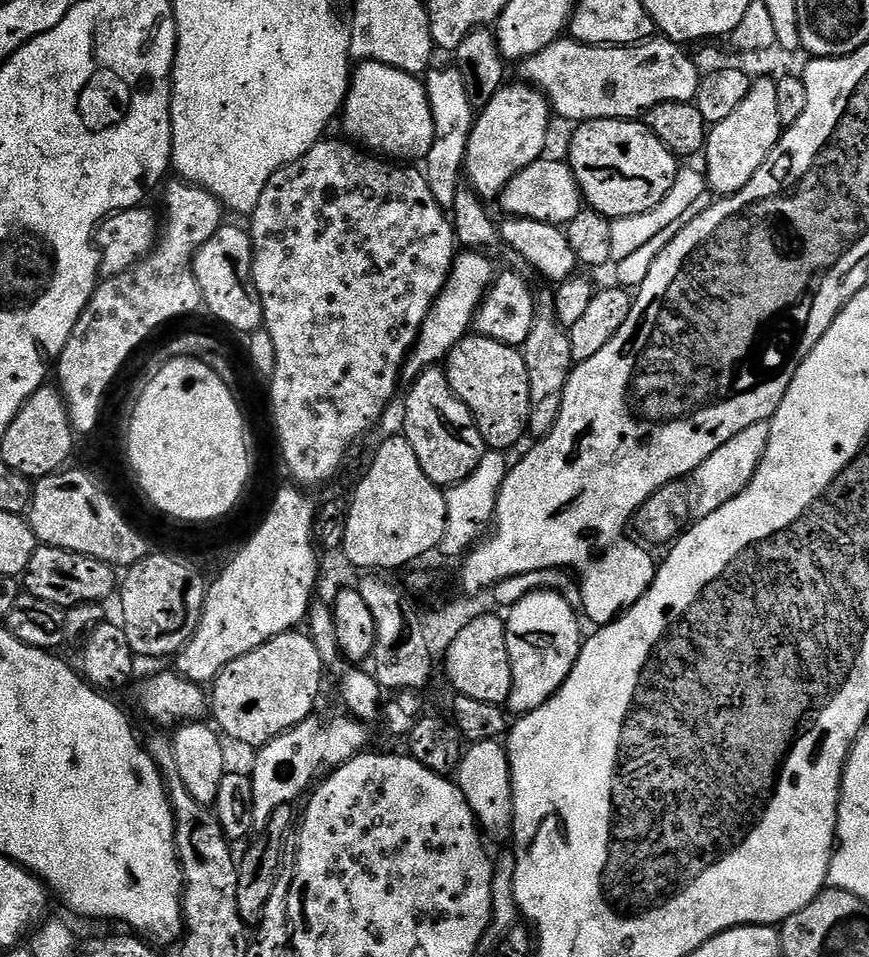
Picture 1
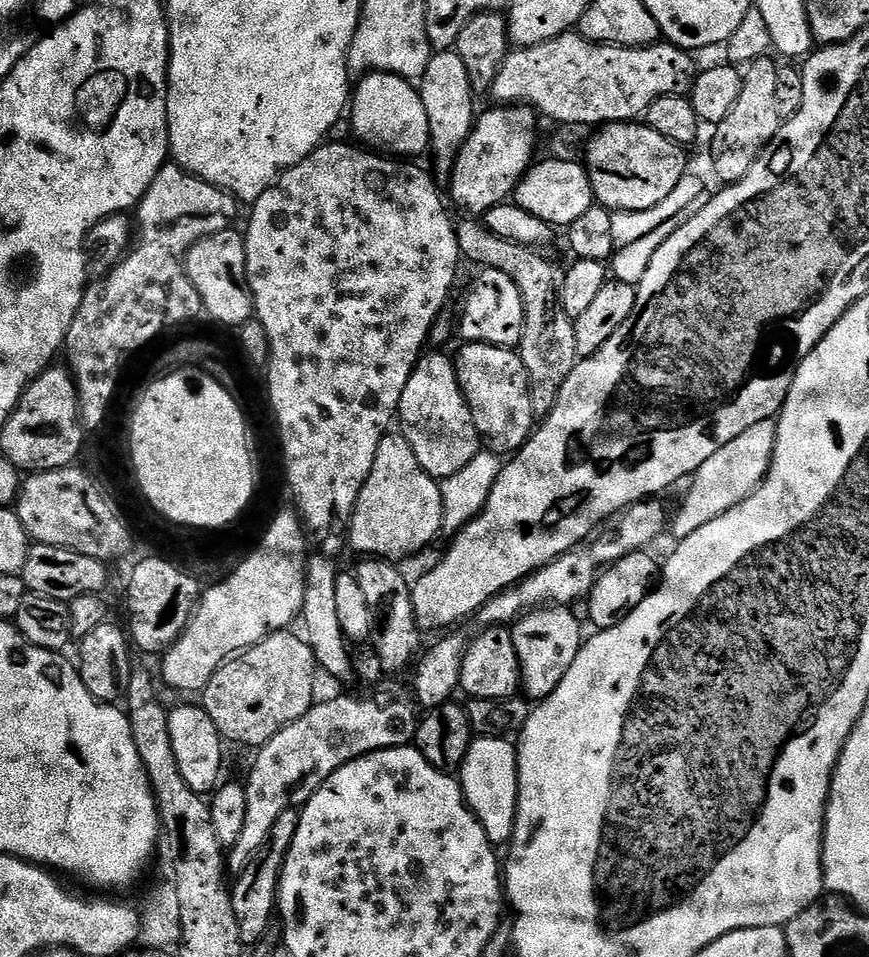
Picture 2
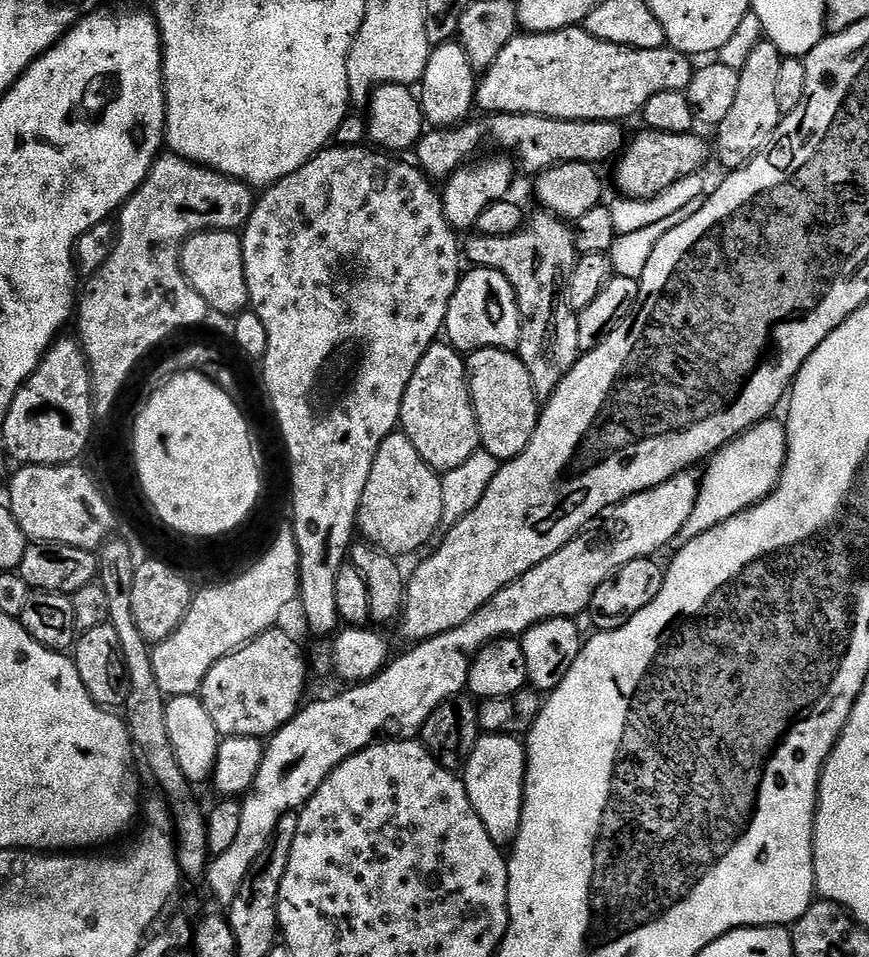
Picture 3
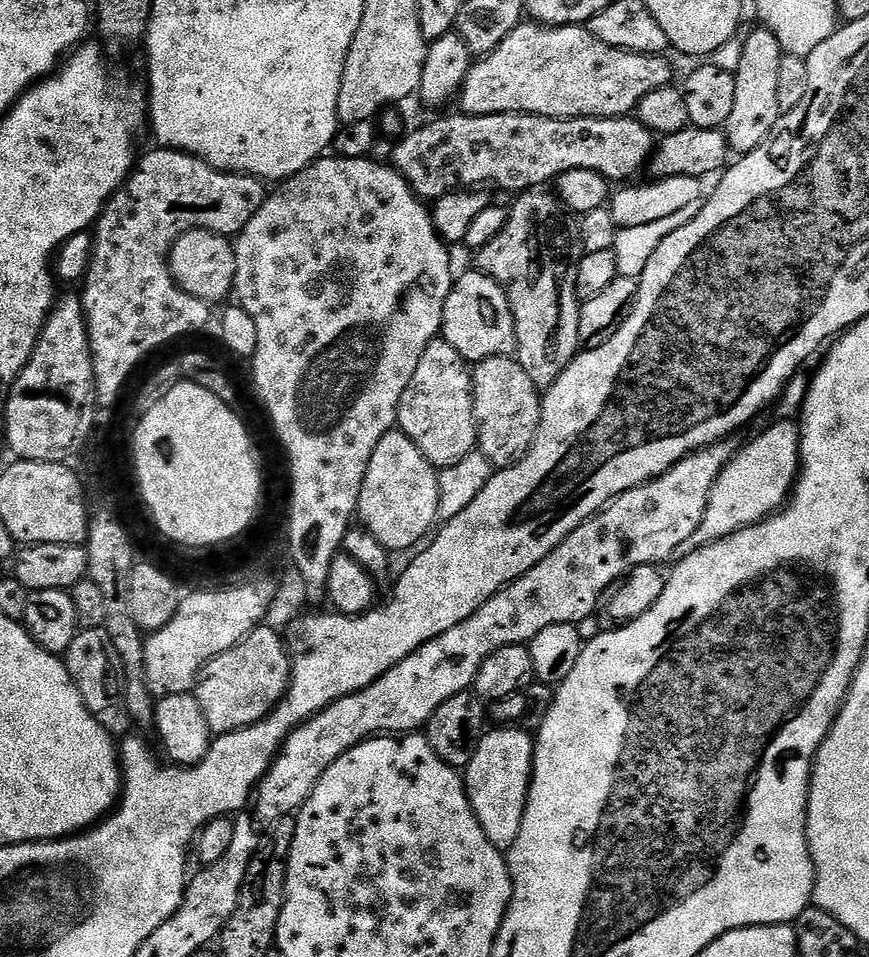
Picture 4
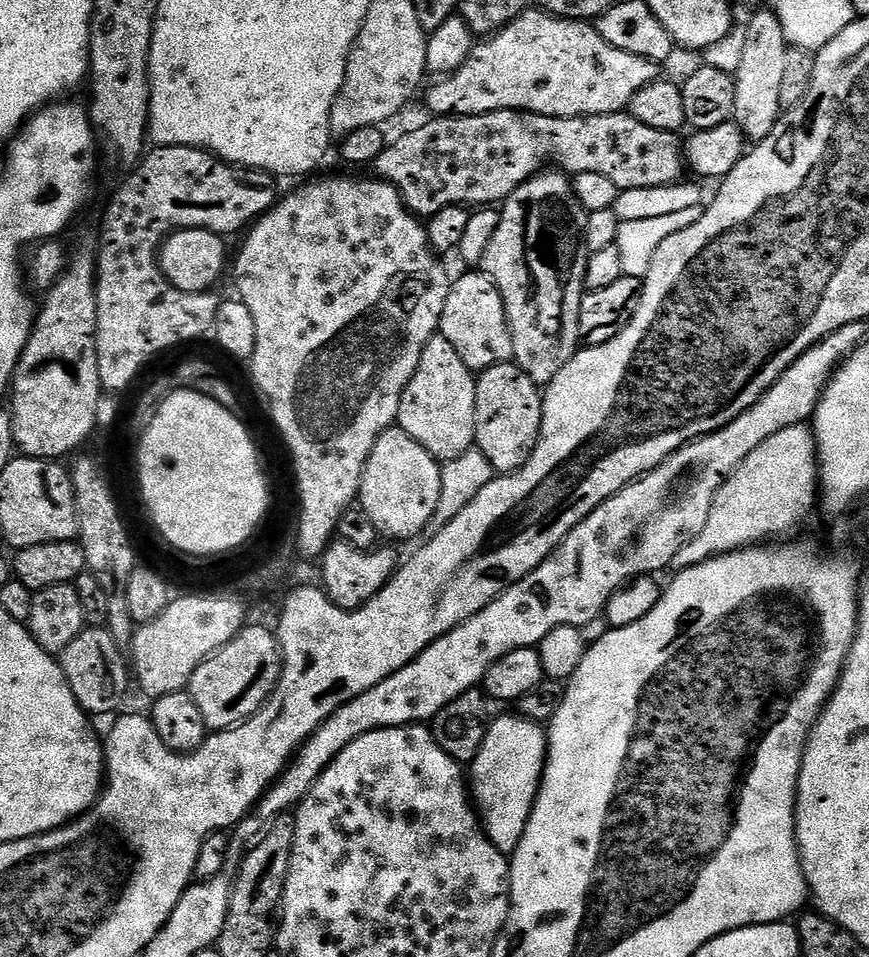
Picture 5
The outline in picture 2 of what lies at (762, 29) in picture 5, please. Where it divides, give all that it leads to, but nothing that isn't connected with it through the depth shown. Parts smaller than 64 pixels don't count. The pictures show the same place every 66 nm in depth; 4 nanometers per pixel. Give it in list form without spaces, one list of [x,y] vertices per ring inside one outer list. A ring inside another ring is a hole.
[[[761,58],[748,64],[743,69],[742,75],[742,94],[738,94],[738,102],[734,102],[734,107],[730,109],[730,114],[726,114],[726,118],[722,118],[720,124],[715,125],[712,136],[712,168],[716,171],[716,176],[725,185],[738,182],[742,178],[746,178],[746,174],[750,170],[750,166],[754,166],[754,162],[760,157],[760,153],[769,144],[771,140],[778,134],[781,126],[781,118],[778,114],[778,101],[774,99],[778,95],[778,67],[777,61],[771,58]]]

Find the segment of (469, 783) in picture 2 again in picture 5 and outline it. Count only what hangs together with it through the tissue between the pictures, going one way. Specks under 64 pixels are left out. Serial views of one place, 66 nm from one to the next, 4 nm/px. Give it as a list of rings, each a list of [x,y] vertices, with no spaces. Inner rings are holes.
[[[519,714],[497,715],[493,719],[482,750],[478,750],[470,765],[470,796],[488,840],[498,851],[511,854],[522,842],[547,759],[548,737],[541,725]]]

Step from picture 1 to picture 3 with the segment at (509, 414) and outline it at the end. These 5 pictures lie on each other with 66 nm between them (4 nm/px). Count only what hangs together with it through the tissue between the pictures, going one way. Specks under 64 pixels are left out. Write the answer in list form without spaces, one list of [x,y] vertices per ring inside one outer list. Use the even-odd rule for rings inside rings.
[[[480,348],[467,357],[466,363],[482,448],[499,462],[518,458],[530,446],[542,407],[534,394],[534,382],[530,382],[530,370],[515,351],[506,348]]]

